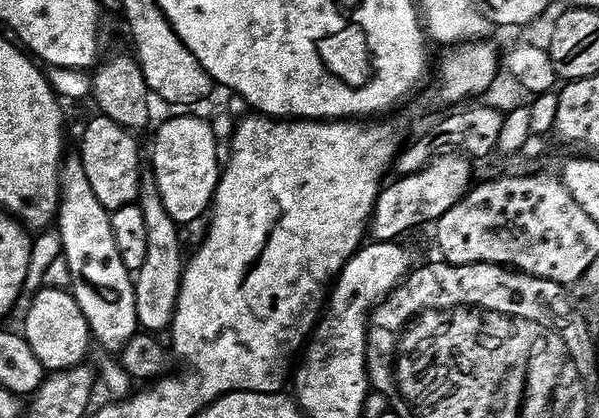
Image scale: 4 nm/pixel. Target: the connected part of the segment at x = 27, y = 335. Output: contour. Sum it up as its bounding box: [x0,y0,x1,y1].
[21,285,92,372]

